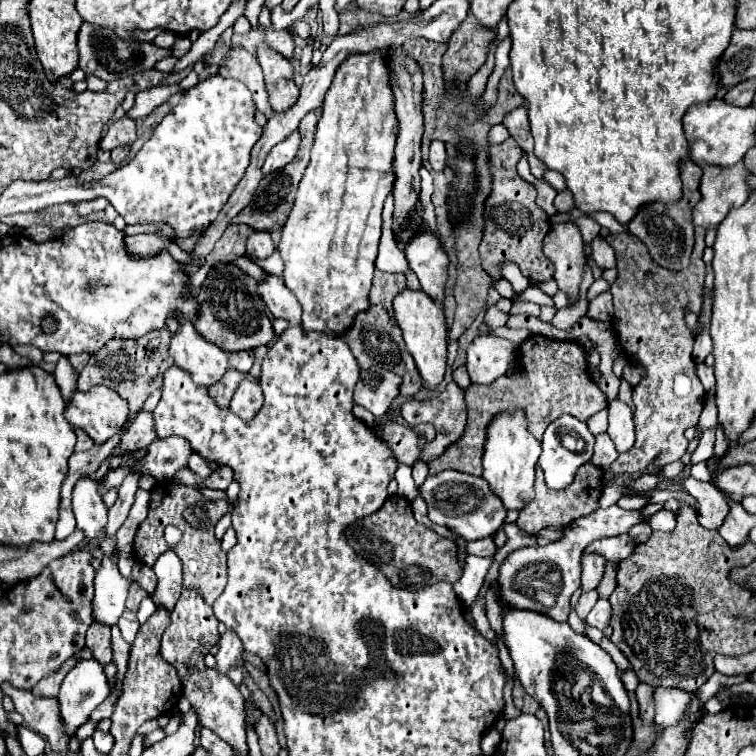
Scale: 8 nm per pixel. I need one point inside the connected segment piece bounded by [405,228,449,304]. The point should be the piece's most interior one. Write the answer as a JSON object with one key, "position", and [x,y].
{"position":[425,257]}

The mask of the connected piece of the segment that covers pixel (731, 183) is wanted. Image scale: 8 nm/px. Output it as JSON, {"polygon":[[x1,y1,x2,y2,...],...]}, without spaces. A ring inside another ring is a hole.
{"polygon":[[741,162,733,168,703,166,699,184,701,200,693,206,693,224,717,228,733,208,745,204,751,192,745,182,745,174,747,170]]}

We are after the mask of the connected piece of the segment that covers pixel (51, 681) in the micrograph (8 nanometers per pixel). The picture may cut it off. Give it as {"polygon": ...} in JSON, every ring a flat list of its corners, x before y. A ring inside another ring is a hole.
{"polygon":[[73,656,73,658,69,658,65,664,63,664,63,668,59,670,59,672,55,672,55,674,51,674,51,676,47,676,47,678,43,678,31,692,35,694,35,696,49,696,49,698,57,698,59,696,59,688,61,688,61,680,67,676,67,672,69,672,69,668,73,668,73,664,77,664,77,656]]}

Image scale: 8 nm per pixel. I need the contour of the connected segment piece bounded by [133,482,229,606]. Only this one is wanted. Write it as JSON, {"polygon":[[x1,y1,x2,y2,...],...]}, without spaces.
{"polygon":[[159,482,151,490,151,506,147,520,139,526,133,542,133,554,137,560,153,566,159,554,163,554,169,544,163,538,163,530,167,524,177,526,183,532,181,542,173,548,183,562,183,578,185,588,193,588,201,592,203,600,211,606,227,584,227,554,221,550,221,542,215,538,217,520,229,510,225,500,209,500,199,490,189,486,179,486,175,482]]}

